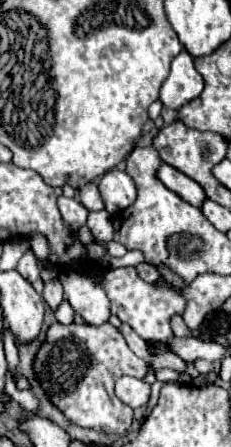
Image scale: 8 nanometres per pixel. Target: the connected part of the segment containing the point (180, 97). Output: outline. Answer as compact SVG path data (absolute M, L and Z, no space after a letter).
M181 51L171 61L171 73L161 87L161 103L169 109L179 109L193 101L203 91L203 77L193 65L193 57Z

